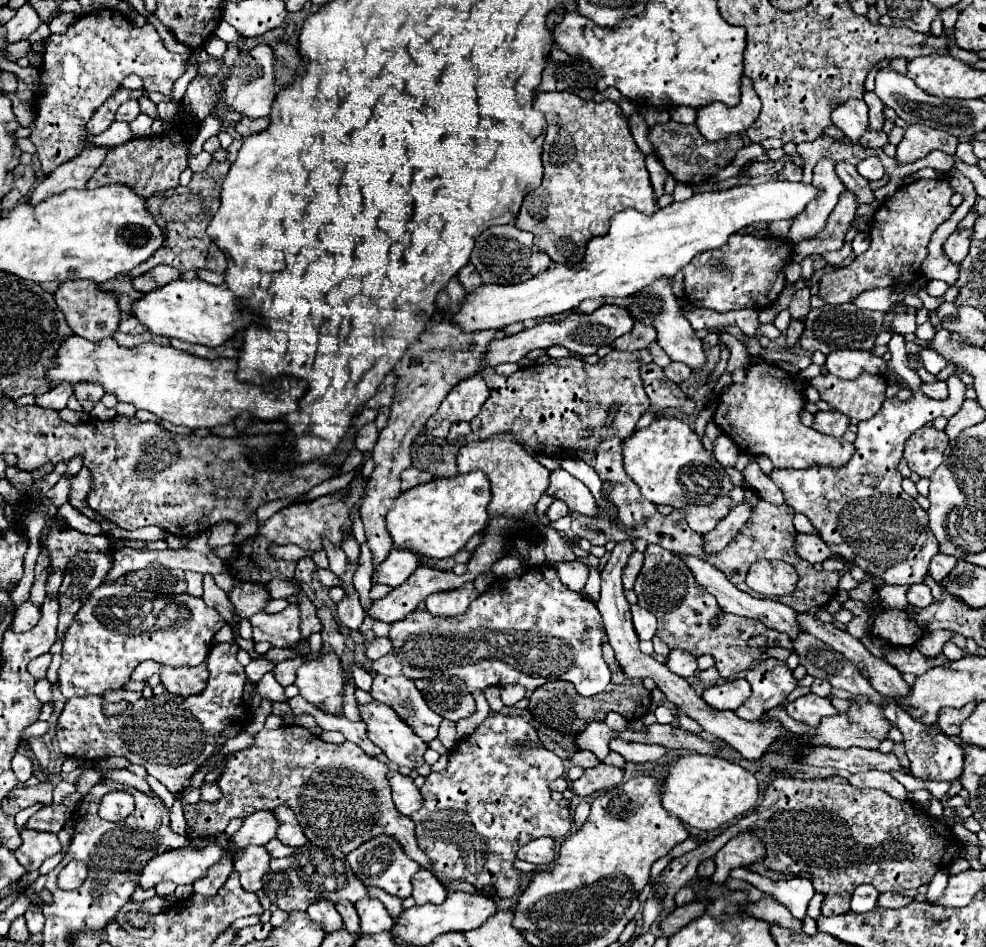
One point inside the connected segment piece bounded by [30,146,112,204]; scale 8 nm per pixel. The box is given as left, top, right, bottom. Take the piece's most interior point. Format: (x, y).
(75, 173)

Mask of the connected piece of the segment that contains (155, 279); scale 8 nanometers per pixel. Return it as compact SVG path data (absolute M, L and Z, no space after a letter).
M156 266L156 268L150 270L148 274L144 274L144 276L140 276L140 278L134 278L132 284L134 284L136 290L140 290L140 292L146 294L146 292L150 292L150 290L156 290L156 288L160 288L160 286L164 286L164 284L170 284L170 282L178 280L180 274L182 274L182 272L176 270L176 268Z

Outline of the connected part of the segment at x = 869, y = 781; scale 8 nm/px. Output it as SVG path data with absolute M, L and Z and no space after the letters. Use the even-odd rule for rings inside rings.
M880 770L858 772L858 774L852 774L848 778L848 782L854 788L878 788L878 790L884 790L886 794L890 794L896 800L904 800L906 798L904 786L900 782L896 782L888 772L880 772Z

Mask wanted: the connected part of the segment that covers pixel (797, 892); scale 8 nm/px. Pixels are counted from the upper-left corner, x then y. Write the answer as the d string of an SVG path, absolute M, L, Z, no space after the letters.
M736 868L730 872L730 878L740 878L750 882L762 892L772 894L780 904L784 904L794 918L804 918L806 916L806 906L810 898L814 896L812 882L808 878L790 878L790 880L768 880L756 872L750 872L746 868Z

